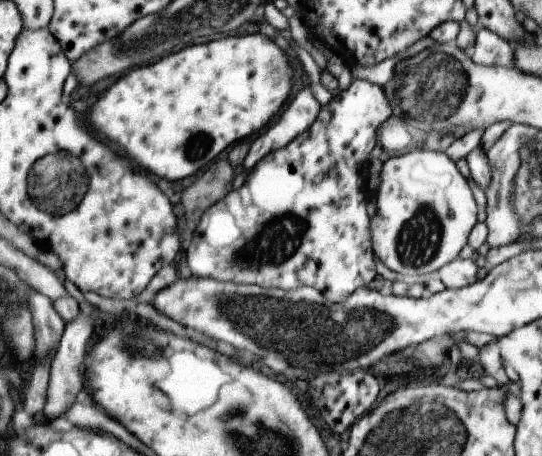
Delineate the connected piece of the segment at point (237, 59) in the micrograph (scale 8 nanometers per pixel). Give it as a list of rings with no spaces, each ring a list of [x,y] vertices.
[[[261,33],[229,35],[201,46],[181,48],[155,64],[122,73],[123,76],[89,108],[87,118],[101,136],[129,158],[131,166],[151,172],[157,178],[179,182],[195,174],[235,140],[241,141],[259,132],[279,111],[293,85],[293,68],[290,68],[292,65],[289,65],[286,55],[273,40]]]

